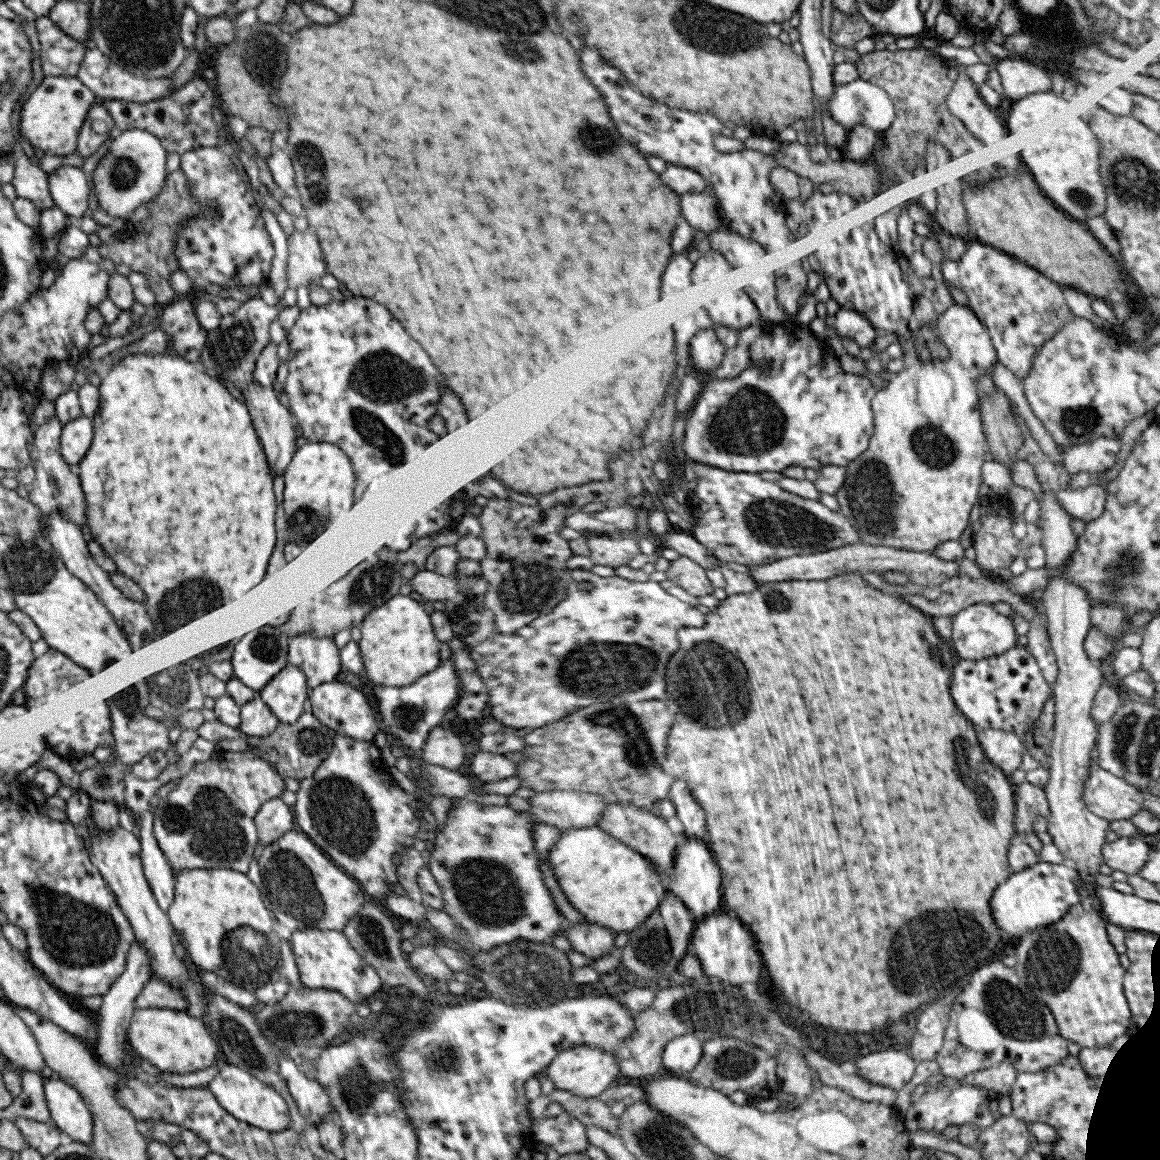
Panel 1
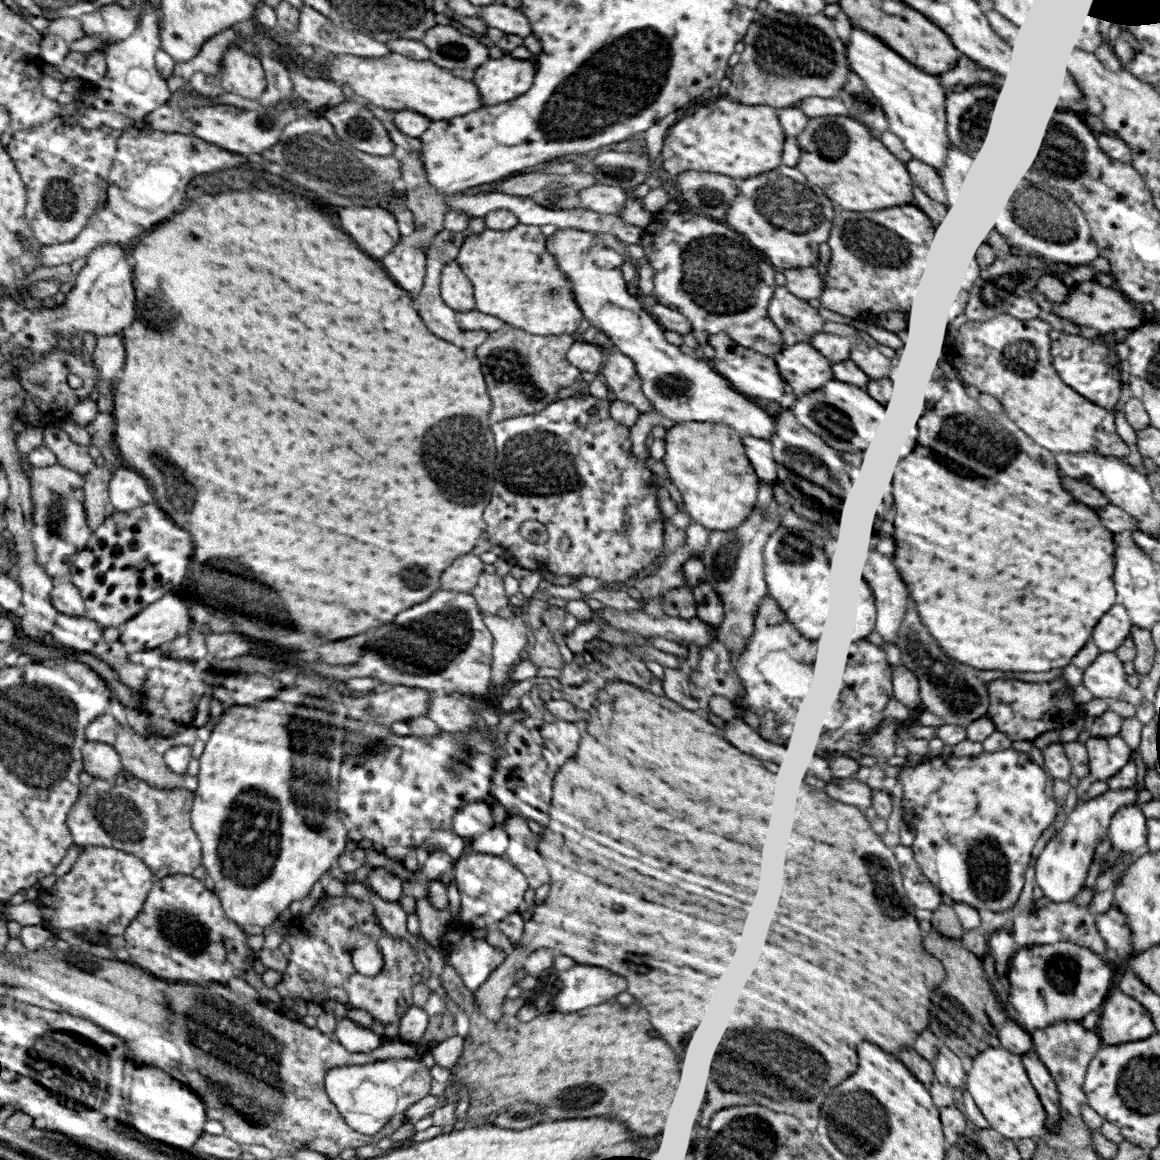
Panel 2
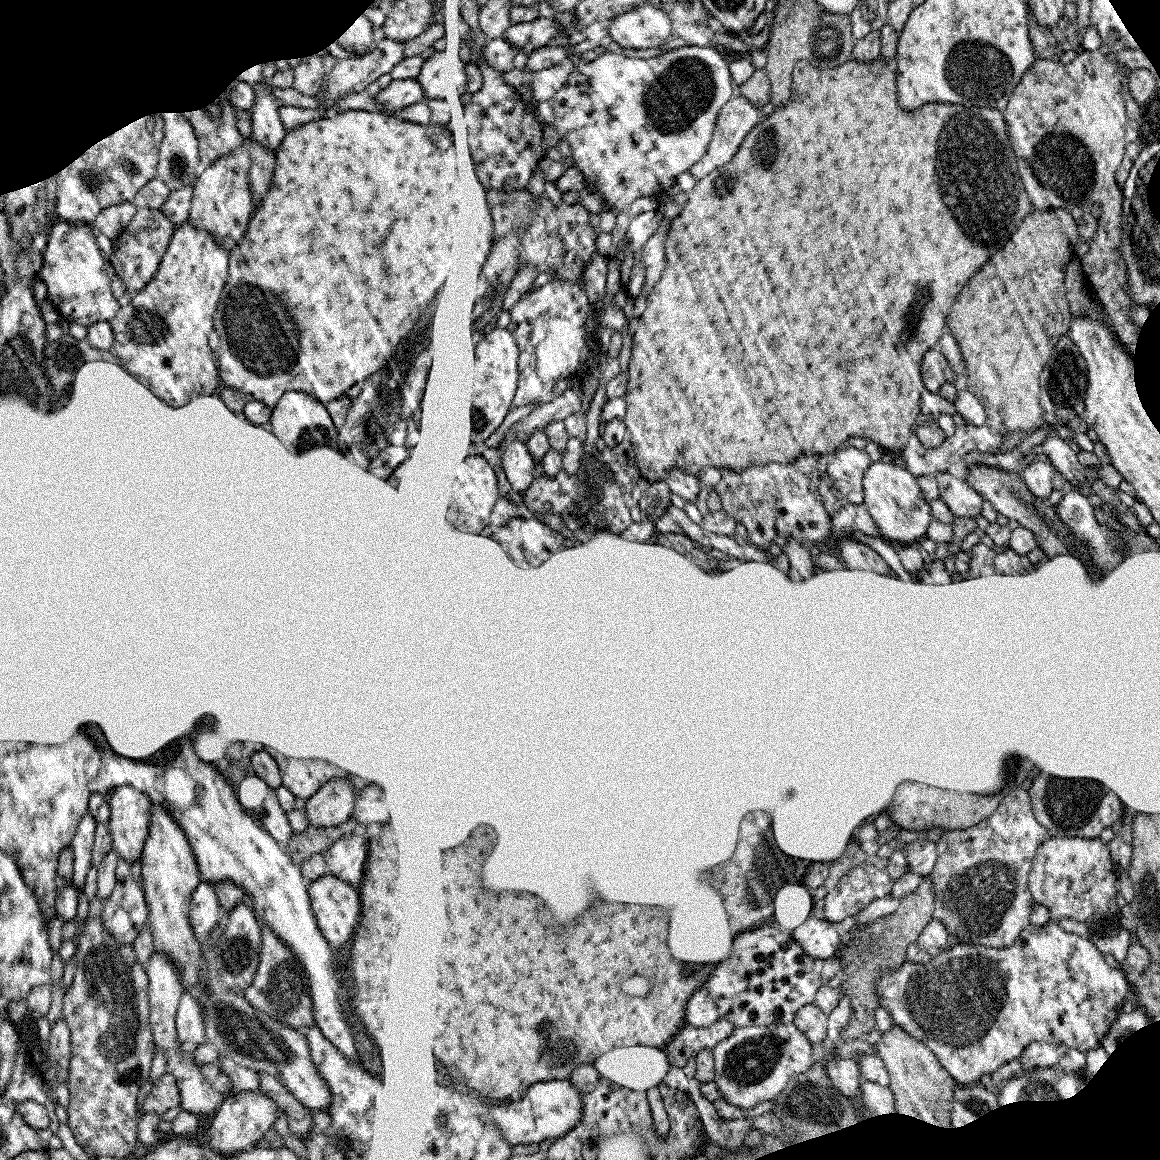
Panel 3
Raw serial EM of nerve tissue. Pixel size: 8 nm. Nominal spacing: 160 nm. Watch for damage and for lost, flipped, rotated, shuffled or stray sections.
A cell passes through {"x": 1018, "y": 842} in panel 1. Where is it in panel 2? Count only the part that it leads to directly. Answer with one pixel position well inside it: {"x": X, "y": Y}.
{"x": 109, "y": 357}

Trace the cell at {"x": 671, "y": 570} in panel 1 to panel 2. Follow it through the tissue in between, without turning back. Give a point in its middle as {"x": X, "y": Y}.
{"x": 490, "y": 594}

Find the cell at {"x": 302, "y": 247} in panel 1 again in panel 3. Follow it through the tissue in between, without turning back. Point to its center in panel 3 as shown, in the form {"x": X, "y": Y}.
{"x": 653, "y": 257}

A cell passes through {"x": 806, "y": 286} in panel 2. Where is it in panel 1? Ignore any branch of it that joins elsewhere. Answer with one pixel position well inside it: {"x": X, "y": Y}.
{"x": 275, "y": 817}

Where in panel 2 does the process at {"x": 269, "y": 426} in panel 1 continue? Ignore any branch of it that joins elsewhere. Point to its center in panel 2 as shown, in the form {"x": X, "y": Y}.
{"x": 888, "y": 591}

